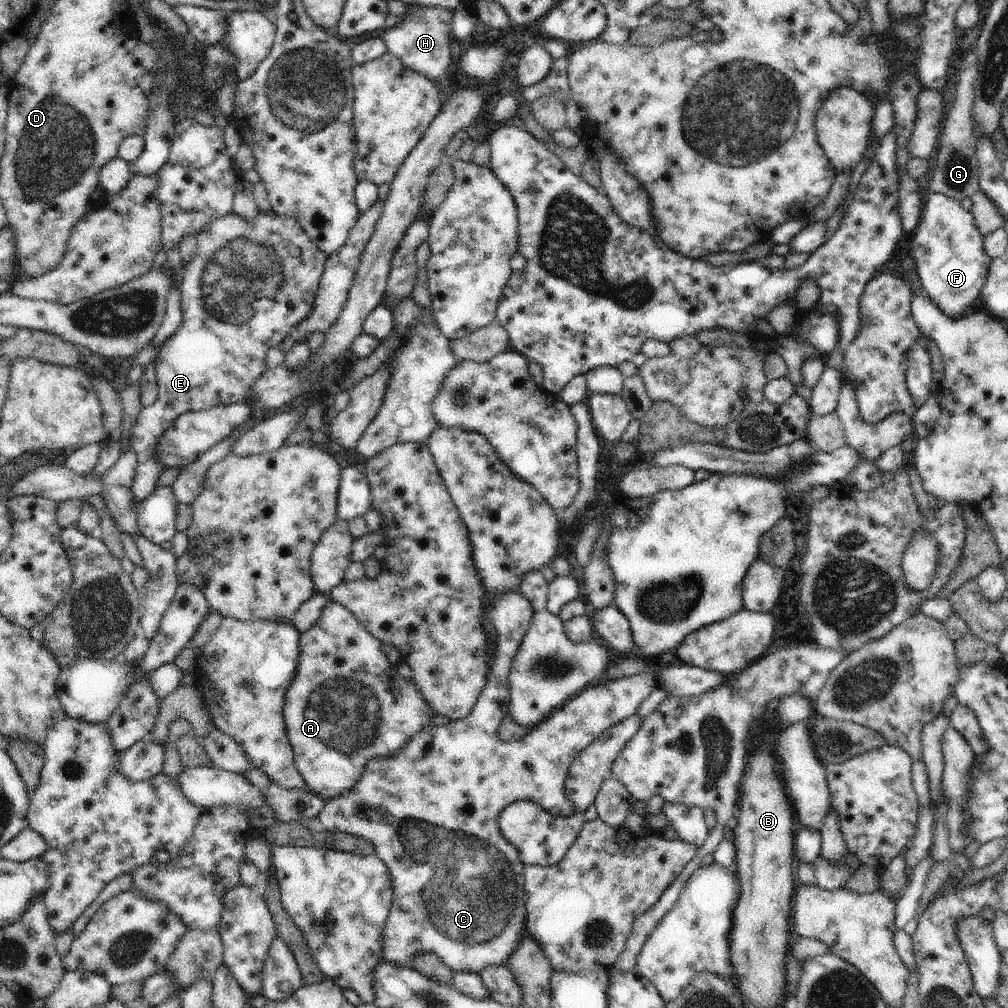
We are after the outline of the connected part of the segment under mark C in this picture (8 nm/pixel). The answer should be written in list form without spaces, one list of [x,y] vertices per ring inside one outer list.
[[[517,589],[516,591],[510,591],[502,596],[497,597],[493,602],[486,607],[486,614],[491,618],[491,621],[497,628],[497,649],[494,654],[494,664],[487,674],[486,686],[482,689],[478,702],[474,705],[472,712],[468,716],[457,721],[450,721],[448,724],[443,726],[428,725],[428,728],[423,728],[422,732],[418,732],[414,738],[410,739],[410,742],[398,750],[394,756],[388,756],[388,758],[374,758],[366,764],[366,770],[362,772],[362,778],[345,793],[341,793],[340,796],[332,798],[326,801],[326,804],[320,812],[317,821],[320,825],[320,829],[331,831],[331,832],[348,832],[355,836],[360,836],[370,840],[375,847],[375,856],[378,856],[390,870],[390,876],[392,876],[392,884],[394,888],[393,903],[390,904],[390,916],[388,922],[386,922],[386,928],[382,932],[382,960],[388,962],[388,964],[398,964],[400,968],[406,968],[411,966],[414,956],[420,956],[422,952],[434,952],[444,964],[452,972],[476,972],[480,974],[484,968],[488,966],[506,966],[508,958],[512,956],[512,952],[516,950],[516,946],[520,944],[522,940],[522,934],[524,934],[525,920],[526,920],[526,900],[527,894],[525,891],[524,884],[524,868],[525,864],[521,861],[520,852],[516,850],[516,847],[510,842],[506,842],[500,829],[498,828],[498,816],[500,812],[510,806],[512,802],[516,802],[521,799],[536,801],[545,811],[554,814],[554,816],[570,816],[574,813],[574,804],[571,800],[566,798],[564,792],[564,782],[566,780],[567,771],[570,768],[573,760],[584,750],[588,748],[594,740],[598,738],[603,732],[606,732],[610,727],[616,726],[616,724],[622,722],[622,720],[636,714],[640,704],[650,696],[650,693],[657,690],[657,682],[654,674],[650,671],[644,671],[643,673],[634,674],[634,676],[627,676],[624,678],[618,678],[618,680],[610,680],[606,684],[597,684],[593,687],[584,689],[579,695],[571,698],[562,707],[556,709],[546,720],[542,720],[538,726],[532,728],[524,738],[518,738],[517,740],[504,742],[500,740],[498,736],[498,729],[502,722],[502,716],[508,713],[510,708],[510,685],[508,684],[508,672],[510,672],[510,664],[516,656],[516,652],[522,644],[524,636],[528,632],[531,625],[531,618],[533,617],[533,608],[531,607],[530,601]]]

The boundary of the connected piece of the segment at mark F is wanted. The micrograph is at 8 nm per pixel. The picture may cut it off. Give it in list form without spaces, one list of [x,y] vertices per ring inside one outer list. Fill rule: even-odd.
[[[928,193],[922,218],[911,236],[910,248],[914,254],[917,290],[925,293],[946,316],[961,317],[964,310],[980,296],[982,286],[986,284],[992,259],[984,250],[983,240],[984,237],[978,230],[974,216],[960,205],[960,201],[942,193]]]

